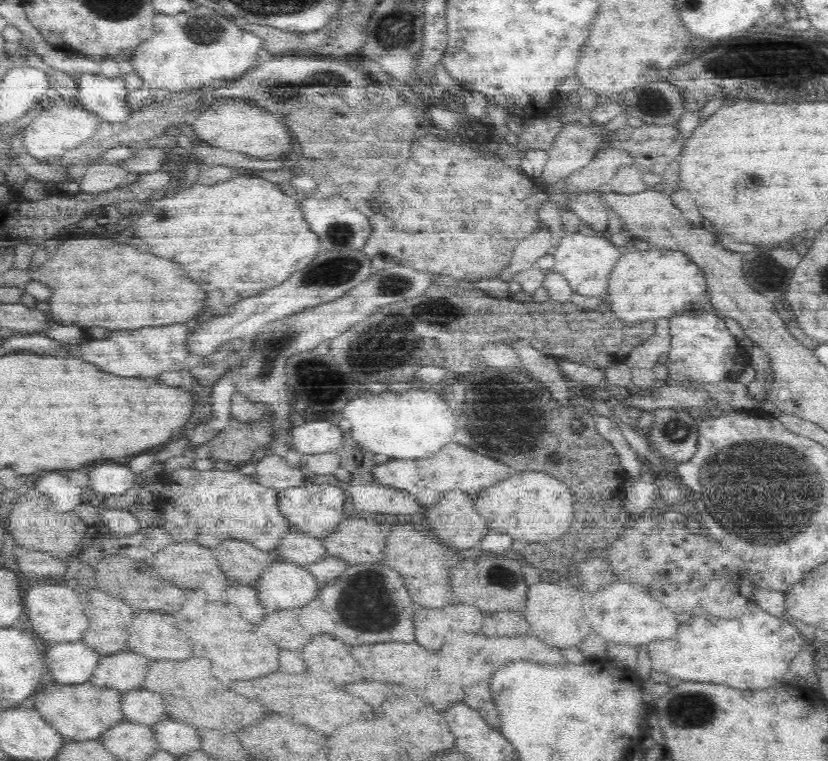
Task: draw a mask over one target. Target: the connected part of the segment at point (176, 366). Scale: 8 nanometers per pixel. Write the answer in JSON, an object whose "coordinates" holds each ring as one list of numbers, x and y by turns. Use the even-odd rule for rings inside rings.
{"coordinates":[[170,324,164,328,139,328,132,332,112,331,112,336,105,339,89,337,86,344,66,344,64,349,70,348,74,356,82,356,104,372,116,376,155,377,163,372,178,372,184,368,186,358,190,355,187,349,189,332,186,324]]}

